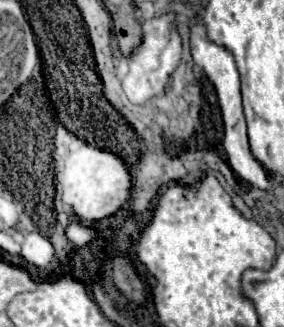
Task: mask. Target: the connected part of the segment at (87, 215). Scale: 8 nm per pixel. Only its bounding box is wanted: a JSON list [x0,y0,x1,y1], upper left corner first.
[62,145,130,221]

